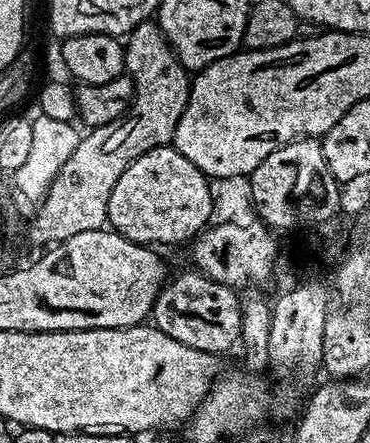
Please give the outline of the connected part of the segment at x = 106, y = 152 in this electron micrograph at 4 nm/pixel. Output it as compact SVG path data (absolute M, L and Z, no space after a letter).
M146 20L130 30L125 48L125 69L133 80L133 102L129 110L118 122L106 126L94 126L82 137L79 148L71 152L67 164L51 184L51 188L41 199L37 210L37 223L30 228L29 234L37 242L56 244L71 236L79 236L79 232L91 232L102 229L107 222L107 204L111 200L111 188L115 188L115 180L127 172L129 165L143 152L151 152L160 146L168 146L175 136L175 128L179 124L179 116L183 116L183 108L189 103L189 88L191 85L190 71L177 59L177 54L169 46L165 34L156 21Z

